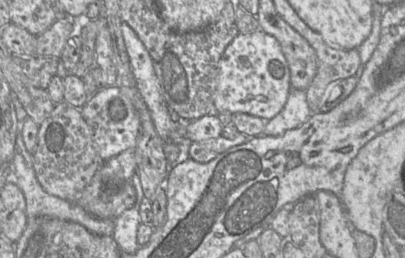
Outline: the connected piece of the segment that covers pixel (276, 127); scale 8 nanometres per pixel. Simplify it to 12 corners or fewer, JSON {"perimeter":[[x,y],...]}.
{"perimeter":[[291,86],[263,136],[280,136],[312,115],[306,93]]}

